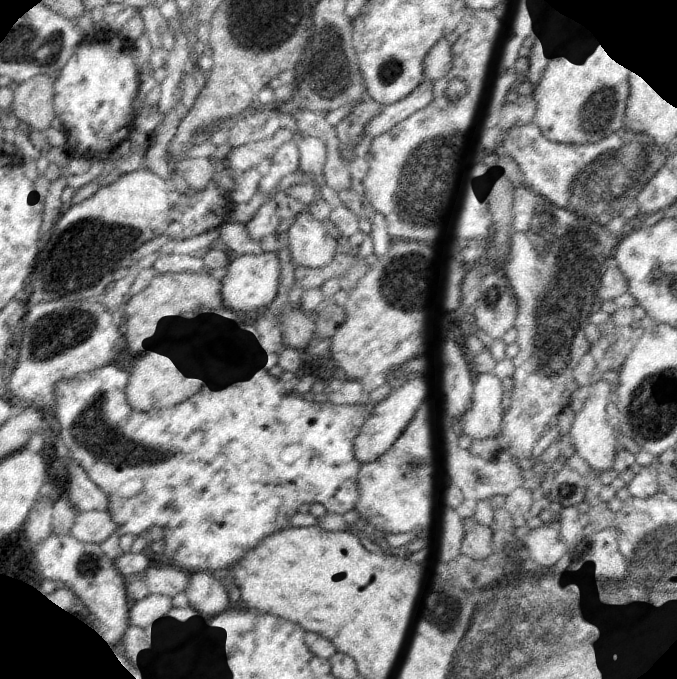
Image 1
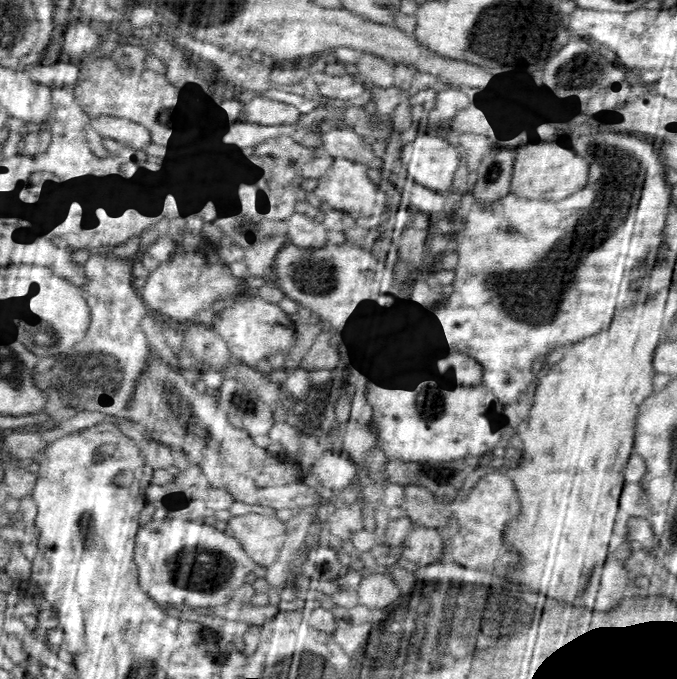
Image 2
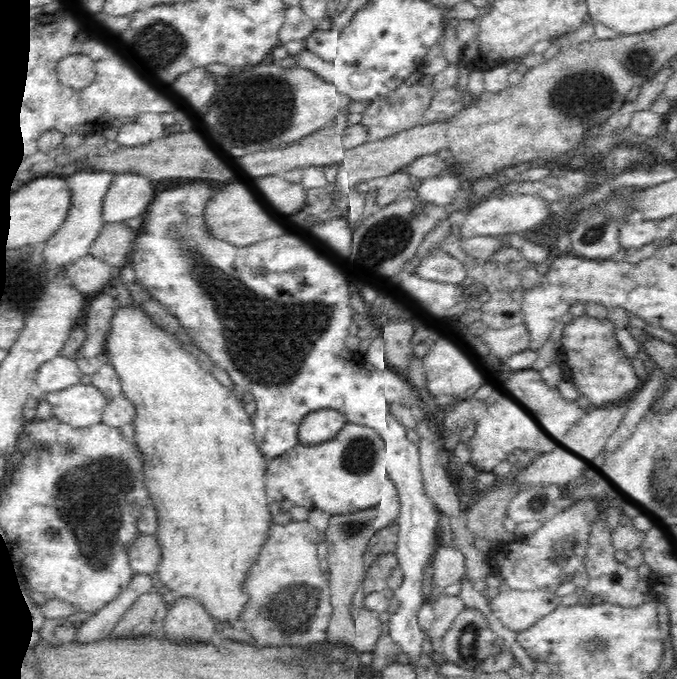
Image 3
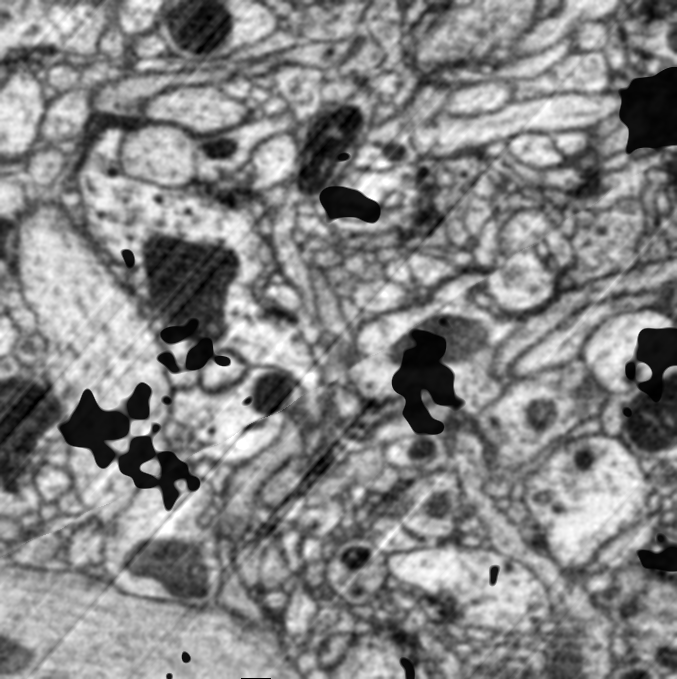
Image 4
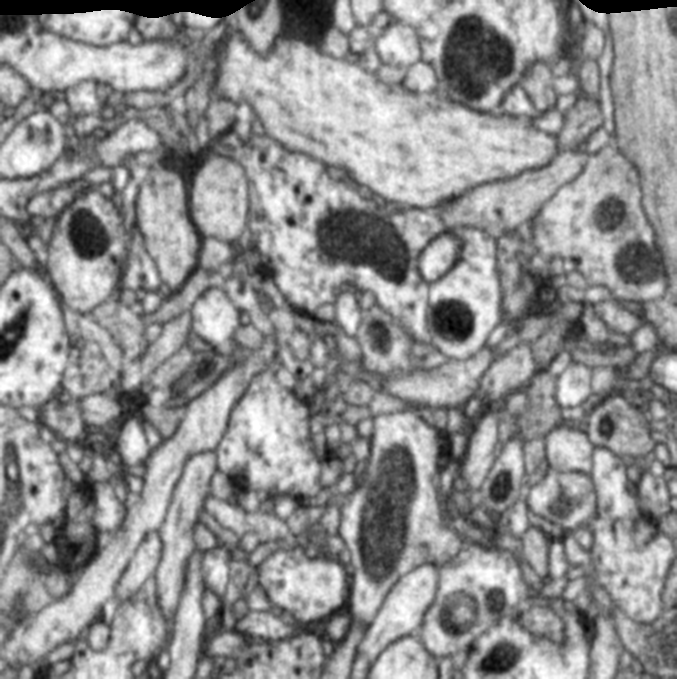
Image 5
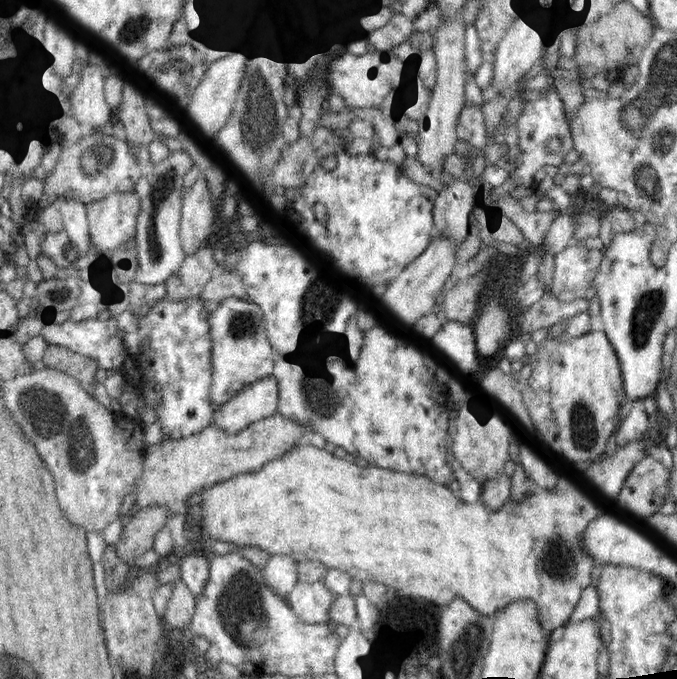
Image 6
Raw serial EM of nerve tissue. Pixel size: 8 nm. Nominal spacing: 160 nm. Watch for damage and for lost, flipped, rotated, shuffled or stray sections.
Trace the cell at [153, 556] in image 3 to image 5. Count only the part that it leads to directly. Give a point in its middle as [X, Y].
[538, 81]

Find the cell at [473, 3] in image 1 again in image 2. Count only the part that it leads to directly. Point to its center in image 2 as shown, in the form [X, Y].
[14, 89]

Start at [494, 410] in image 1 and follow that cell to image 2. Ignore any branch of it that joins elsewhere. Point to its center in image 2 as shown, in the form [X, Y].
[336, 472]

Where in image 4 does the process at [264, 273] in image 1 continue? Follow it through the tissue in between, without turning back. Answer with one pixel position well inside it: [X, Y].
[272, 161]

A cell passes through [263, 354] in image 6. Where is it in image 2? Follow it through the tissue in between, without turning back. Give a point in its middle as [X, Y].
[419, 417]

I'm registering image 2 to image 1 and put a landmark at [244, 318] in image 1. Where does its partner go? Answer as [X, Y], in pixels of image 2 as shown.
[445, 185]

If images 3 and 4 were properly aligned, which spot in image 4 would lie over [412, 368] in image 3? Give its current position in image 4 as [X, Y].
[326, 290]

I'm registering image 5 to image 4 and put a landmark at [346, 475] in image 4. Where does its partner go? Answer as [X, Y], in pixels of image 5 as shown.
[521, 418]

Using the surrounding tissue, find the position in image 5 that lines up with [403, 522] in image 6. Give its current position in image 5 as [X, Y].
[307, 113]

